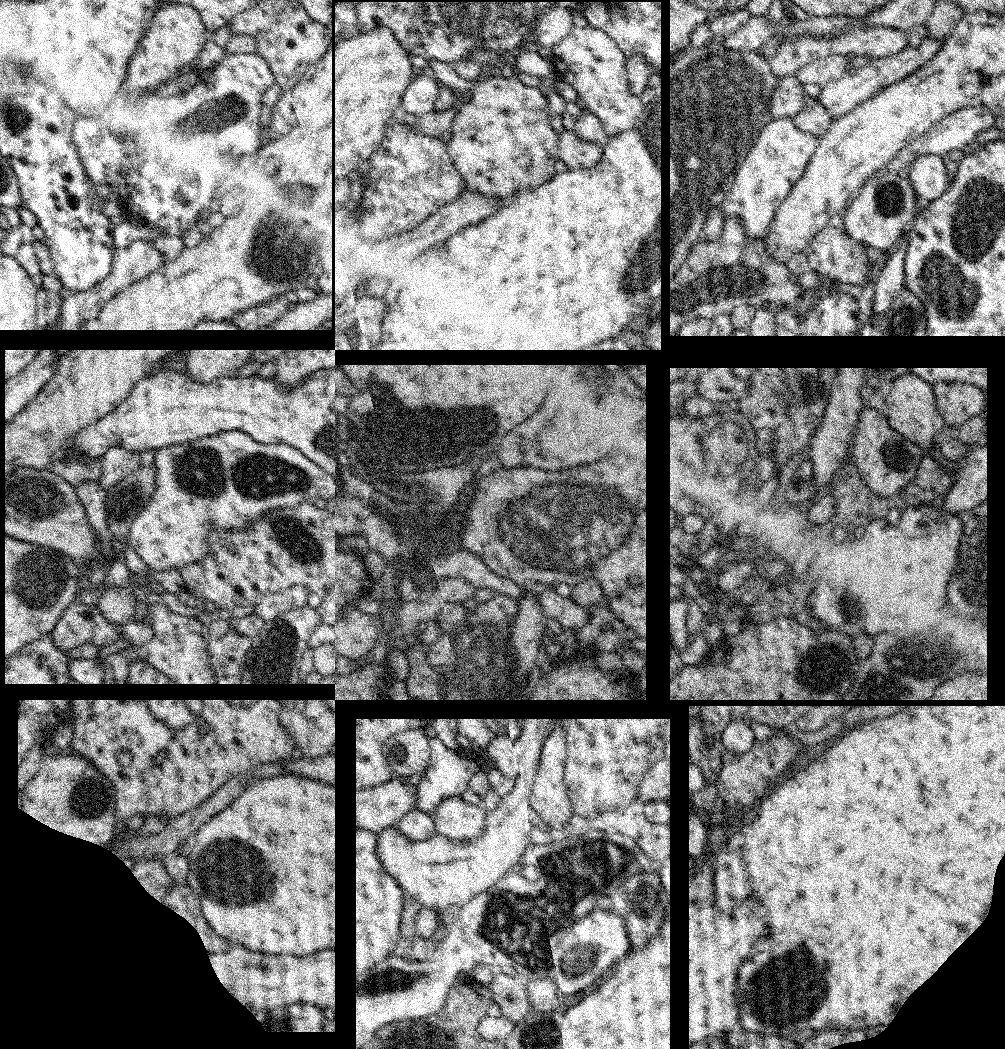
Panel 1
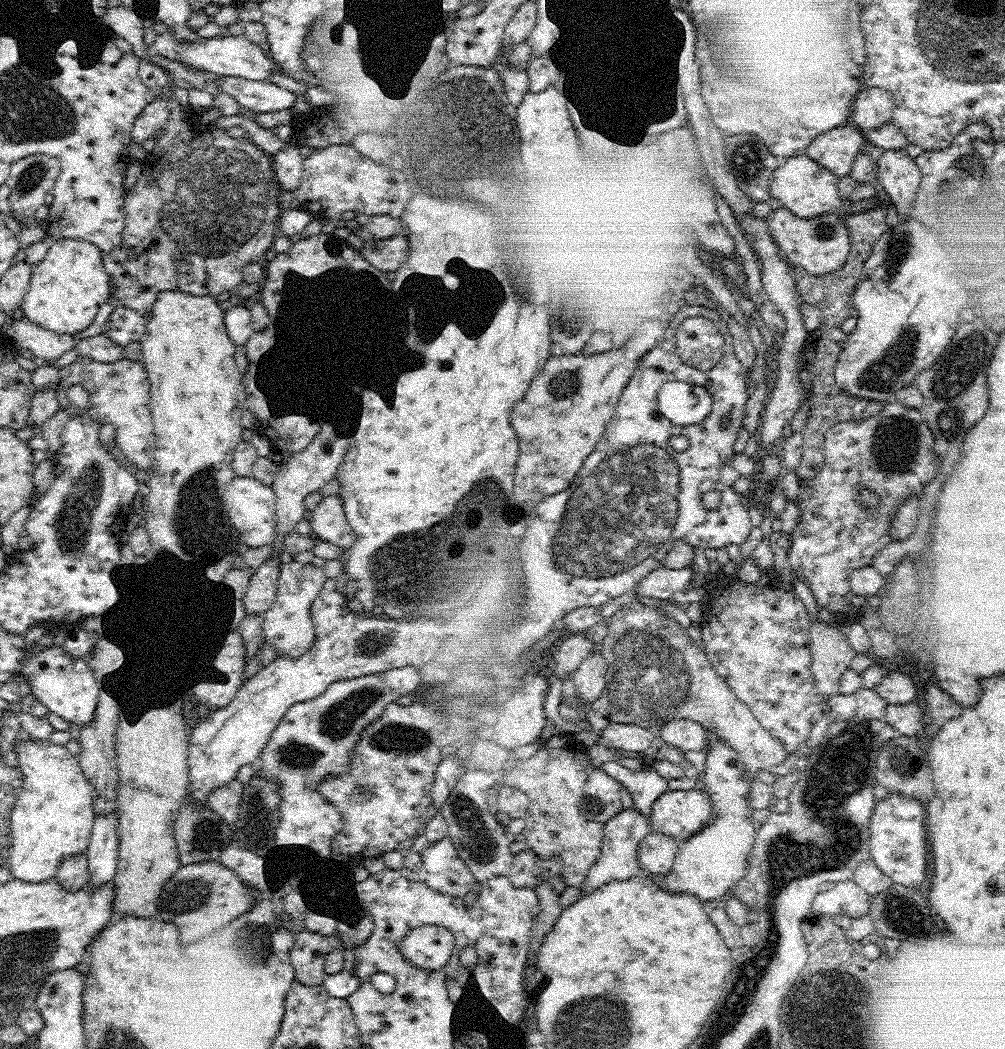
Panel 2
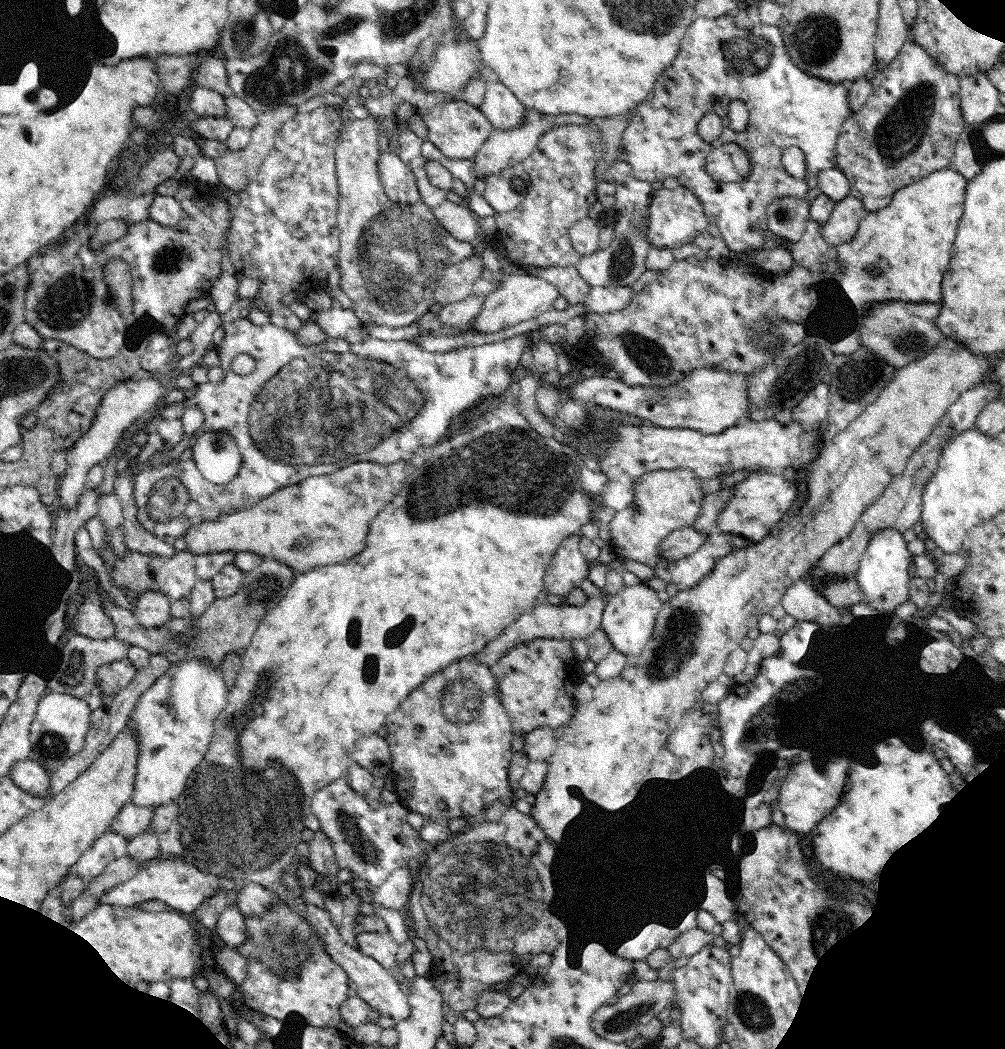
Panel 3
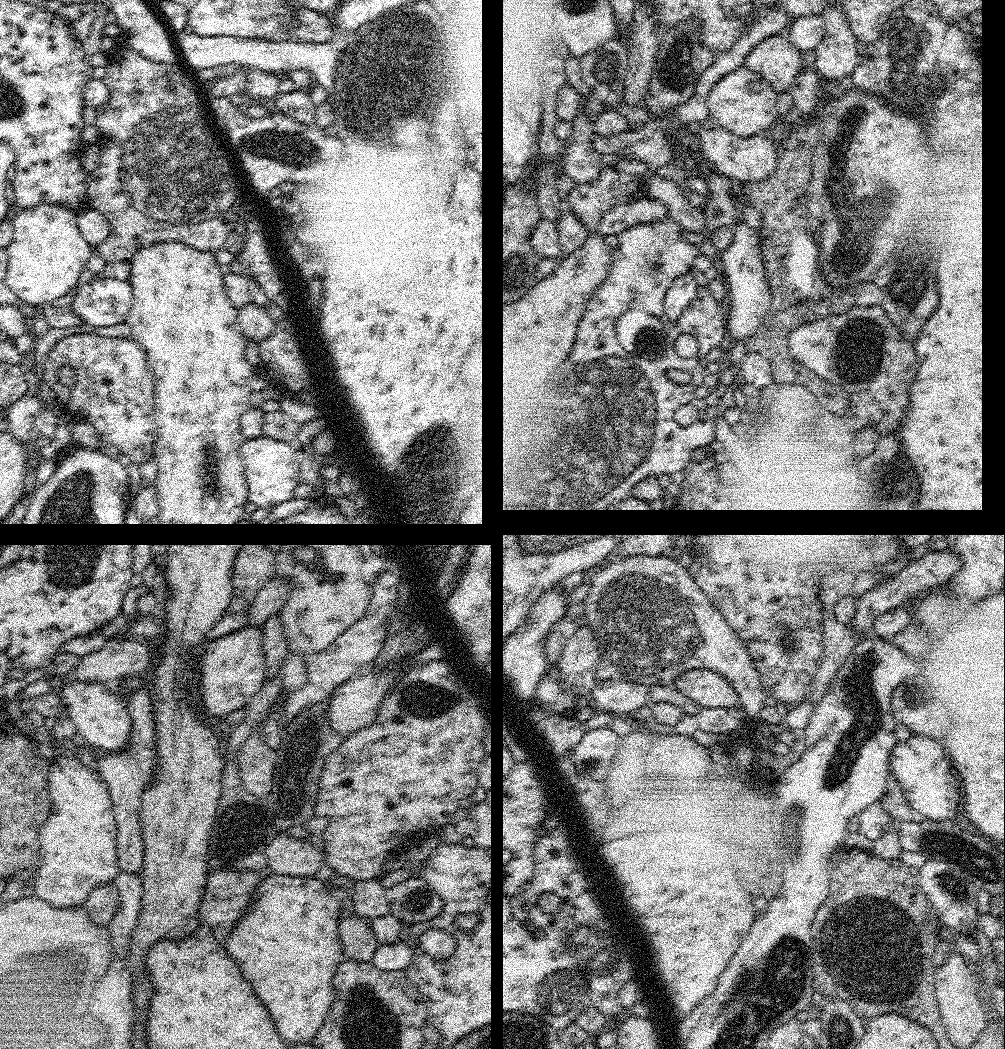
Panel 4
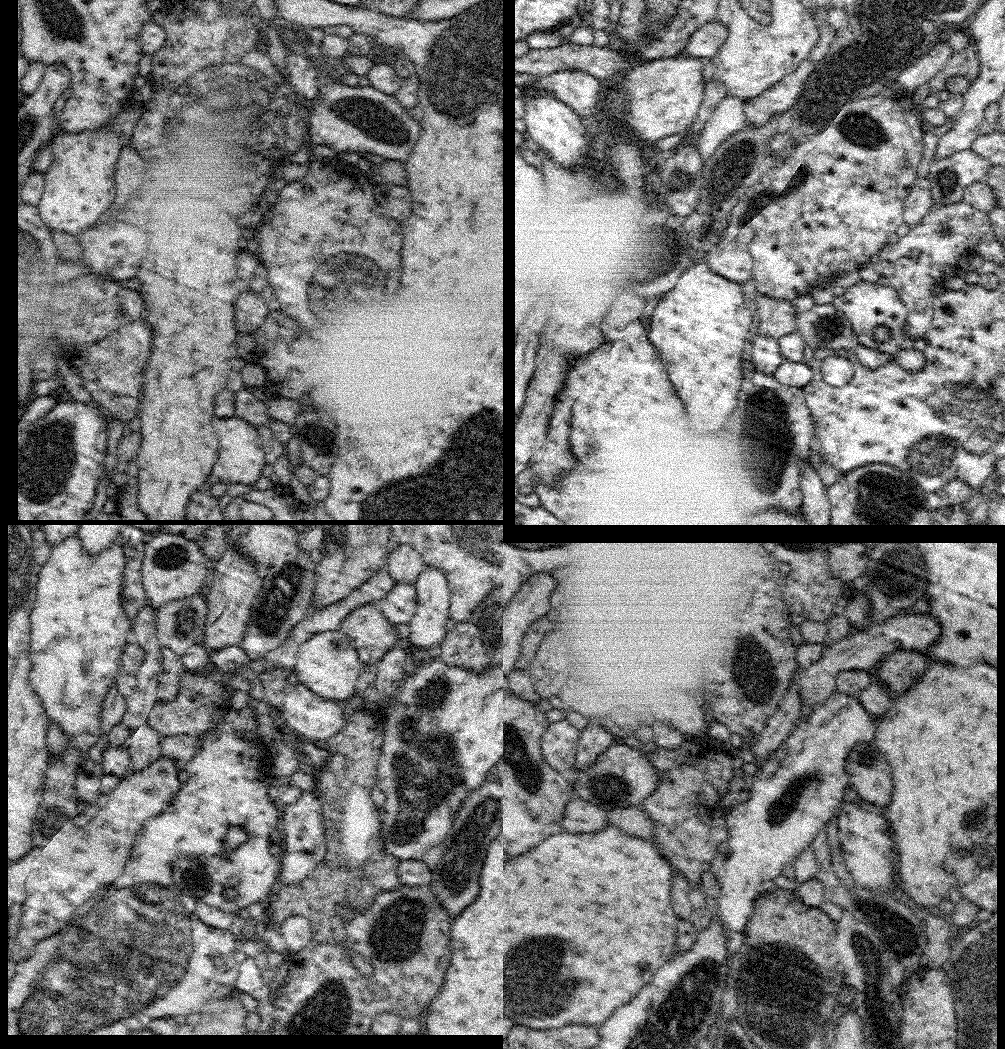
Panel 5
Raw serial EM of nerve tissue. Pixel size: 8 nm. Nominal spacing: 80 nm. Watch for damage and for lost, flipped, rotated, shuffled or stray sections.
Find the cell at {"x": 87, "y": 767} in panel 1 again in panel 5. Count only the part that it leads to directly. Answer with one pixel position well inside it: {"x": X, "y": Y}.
{"x": 879, "y": 514}

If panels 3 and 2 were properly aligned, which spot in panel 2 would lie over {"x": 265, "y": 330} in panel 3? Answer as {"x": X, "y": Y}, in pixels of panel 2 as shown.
{"x": 718, "y": 540}

